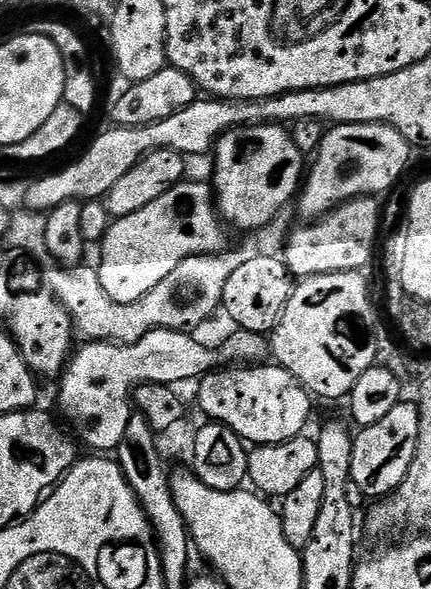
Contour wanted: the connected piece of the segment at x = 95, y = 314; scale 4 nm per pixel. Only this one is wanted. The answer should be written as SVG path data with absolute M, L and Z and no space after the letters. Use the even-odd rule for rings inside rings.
M293 203L287 204L281 208L281 210L278 210L278 214L275 215L272 222L257 229L253 233L255 240L248 240L238 248L234 246L214 255L200 255L184 258L182 262L162 280L162 282L158 282L158 285L154 286L154 289L150 290L149 294L143 295L137 302L114 302L114 300L106 294L106 290L102 289L99 271L95 267L90 268L86 266L87 264L79 264L72 267L50 264L50 267L45 267L43 269L42 275L46 286L54 293L56 300L67 310L68 315L73 321L75 331L79 335L81 333L84 336L82 338L87 341L134 344L144 338L146 334L160 328L194 332L197 331L196 328L202 325L216 310L218 312L219 308L223 305L226 282L230 280L230 275L234 274L235 270L238 270L244 263L250 262L251 259L258 258L259 256L281 257L283 255L284 247L287 244L288 234L296 222L294 218L296 219L295 205ZM188 288L196 288L196 300L184 305L178 302L177 296L181 290L186 290Z

